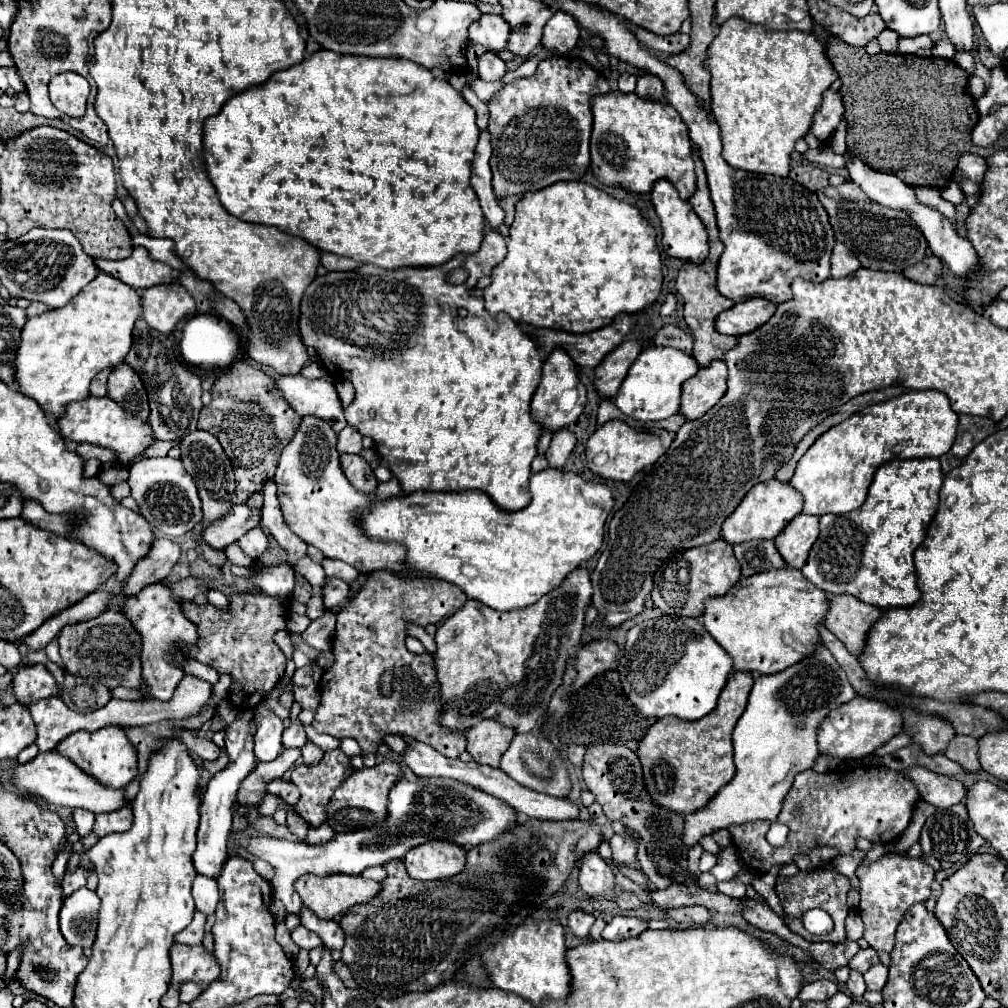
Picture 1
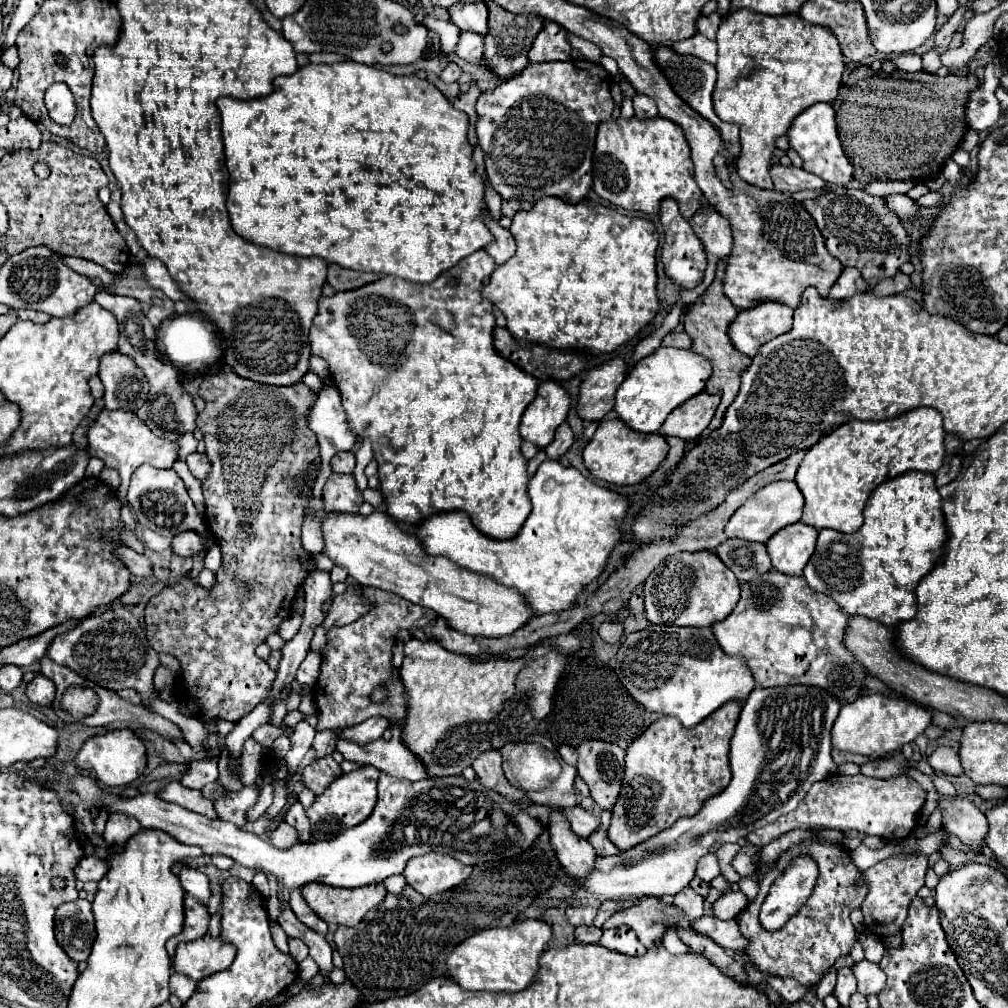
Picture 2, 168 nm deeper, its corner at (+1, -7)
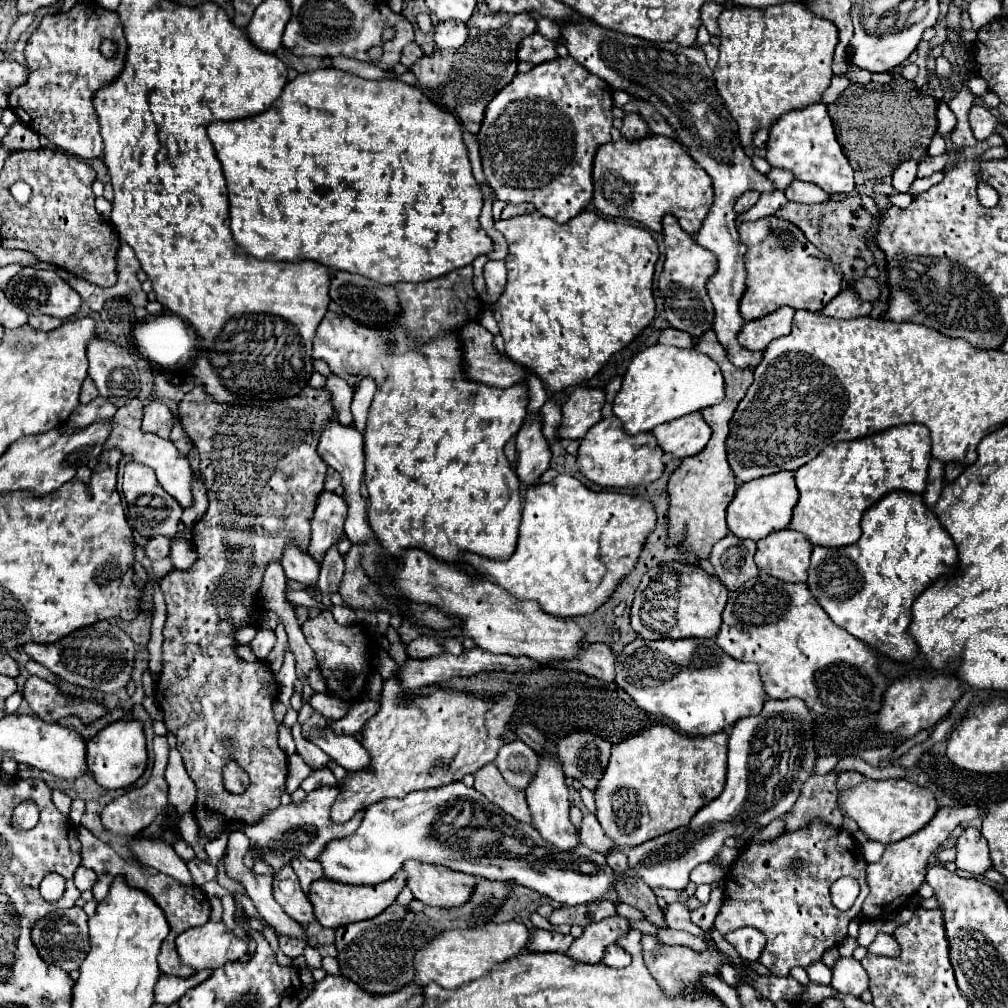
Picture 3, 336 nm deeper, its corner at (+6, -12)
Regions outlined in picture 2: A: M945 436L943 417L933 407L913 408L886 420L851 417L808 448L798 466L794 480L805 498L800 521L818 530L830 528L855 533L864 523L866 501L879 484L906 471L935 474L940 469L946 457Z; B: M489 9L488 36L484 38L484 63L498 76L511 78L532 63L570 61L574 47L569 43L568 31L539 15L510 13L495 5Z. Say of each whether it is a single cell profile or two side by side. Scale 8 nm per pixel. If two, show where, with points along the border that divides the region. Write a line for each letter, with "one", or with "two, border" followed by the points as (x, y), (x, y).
A: one
B: two, border (545, 21), (534, 37), (528, 51), (527, 58), (530, 61)

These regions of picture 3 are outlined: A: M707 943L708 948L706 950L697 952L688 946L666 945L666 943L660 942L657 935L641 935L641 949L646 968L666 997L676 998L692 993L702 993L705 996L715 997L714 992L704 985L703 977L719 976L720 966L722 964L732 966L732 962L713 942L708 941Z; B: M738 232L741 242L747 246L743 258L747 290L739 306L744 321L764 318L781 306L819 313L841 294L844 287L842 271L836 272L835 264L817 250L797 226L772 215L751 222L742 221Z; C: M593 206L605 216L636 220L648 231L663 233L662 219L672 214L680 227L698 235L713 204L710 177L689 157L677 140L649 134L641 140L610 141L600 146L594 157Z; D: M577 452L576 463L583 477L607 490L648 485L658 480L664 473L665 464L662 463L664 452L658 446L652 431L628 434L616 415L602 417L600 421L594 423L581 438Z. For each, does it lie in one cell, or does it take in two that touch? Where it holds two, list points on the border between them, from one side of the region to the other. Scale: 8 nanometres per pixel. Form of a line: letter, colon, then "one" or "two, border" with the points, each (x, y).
A: one
B: one
C: one
D: one

